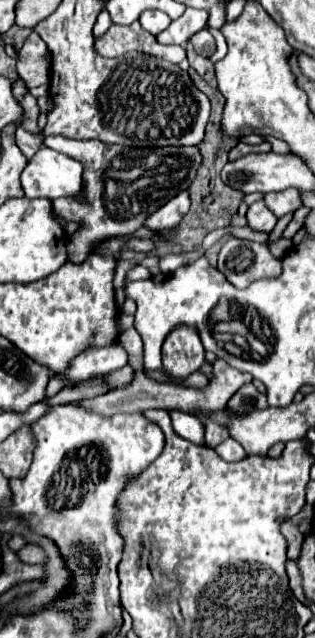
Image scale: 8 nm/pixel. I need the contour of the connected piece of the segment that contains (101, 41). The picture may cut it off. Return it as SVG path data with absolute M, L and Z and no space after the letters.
M138 20L132 22L130 26L112 24L110 30L96 40L94 48L98 54L106 58L116 58L132 50L170 60L174 64L180 64L186 58L186 50L182 46L158 43L156 37L144 30Z

